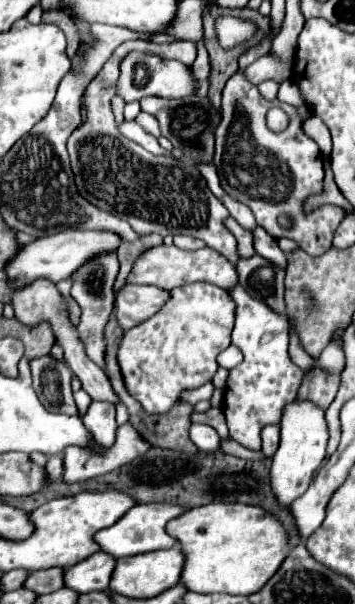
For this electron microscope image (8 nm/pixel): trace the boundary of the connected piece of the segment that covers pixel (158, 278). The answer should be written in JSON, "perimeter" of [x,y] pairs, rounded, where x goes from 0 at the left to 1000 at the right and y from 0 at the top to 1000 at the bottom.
{"perimeter":[[[454,404],[442,411],[425,411],[425,414],[403,417],[403,424],[392,424],[392,430],[380,434],[380,444],[369,447],[369,457],[363,457],[358,467],[431,470],[431,474],[470,477],[470,480],[499,477],[510,470],[538,470],[538,467],[589,467],[589,470],[651,480],[651,477],[668,474],[673,457],[668,457],[662,440],[639,427],[617,424],[617,417],[606,417],[594,411],[521,417],[521,414],[504,414],[499,407]]]}

